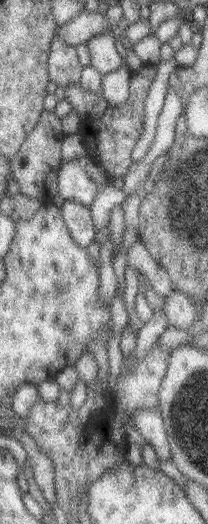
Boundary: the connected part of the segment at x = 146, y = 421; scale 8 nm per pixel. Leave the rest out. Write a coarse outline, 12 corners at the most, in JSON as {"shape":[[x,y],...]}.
{"shape":[[157,408],[136,410],[131,422],[158,460],[170,448]]}

